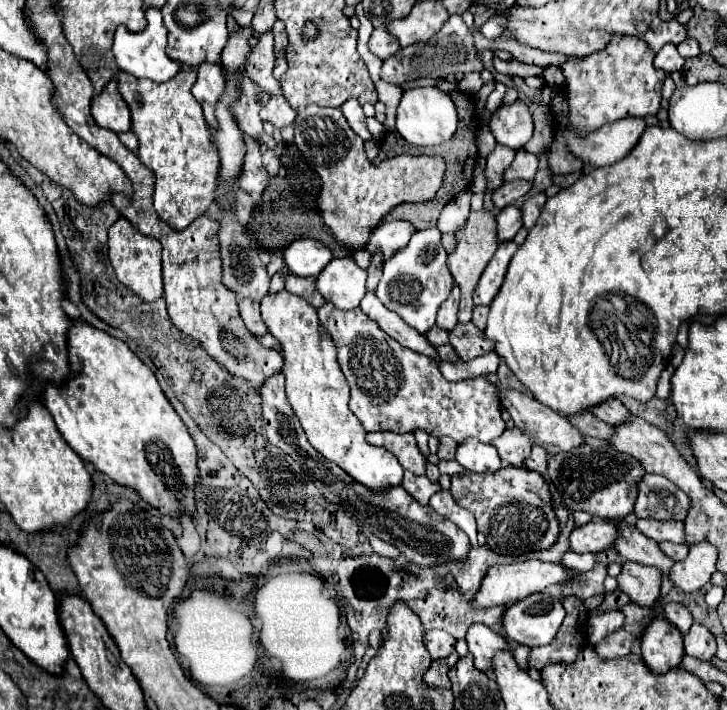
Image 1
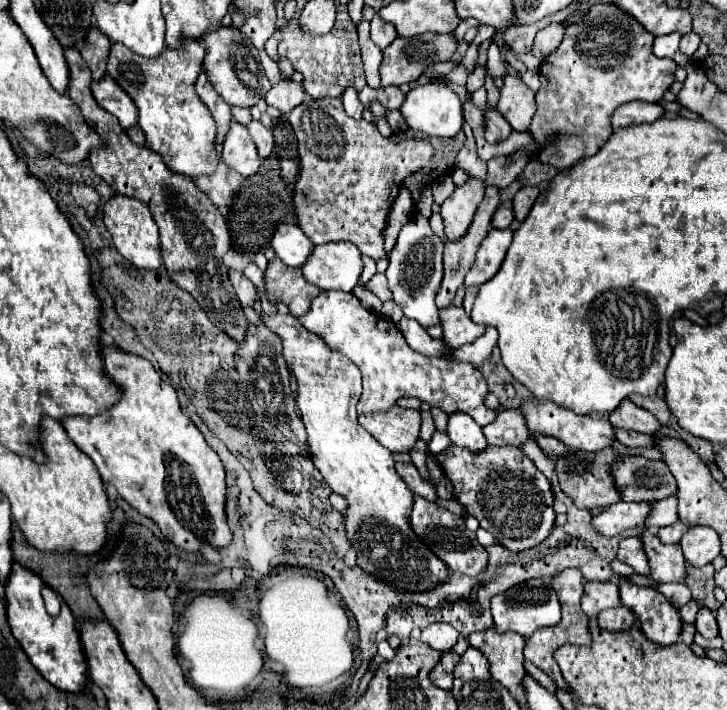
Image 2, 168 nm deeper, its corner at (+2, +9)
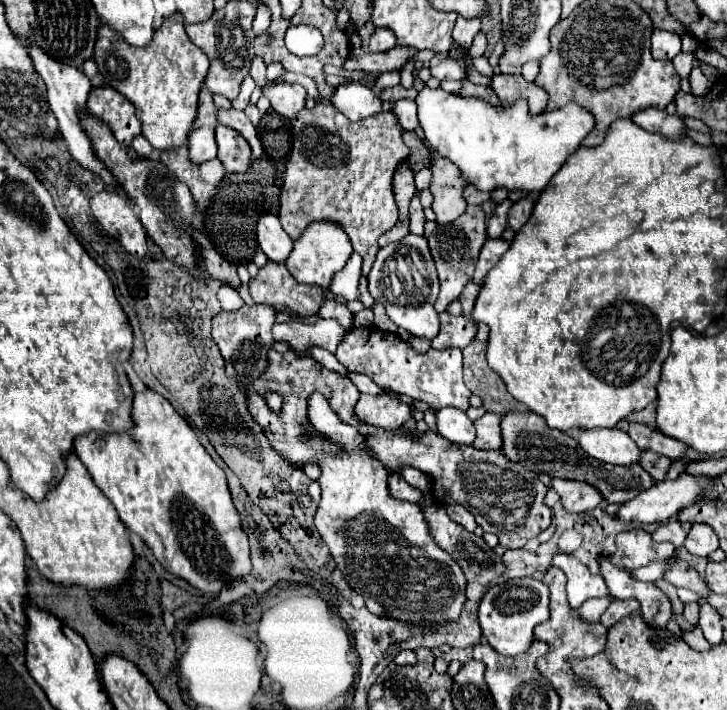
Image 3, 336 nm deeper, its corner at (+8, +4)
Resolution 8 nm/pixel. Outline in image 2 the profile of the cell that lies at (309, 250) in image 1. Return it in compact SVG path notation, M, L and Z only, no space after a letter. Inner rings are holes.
M279 224L271 244L277 258L293 268L301 268L313 250L313 242L295 224Z

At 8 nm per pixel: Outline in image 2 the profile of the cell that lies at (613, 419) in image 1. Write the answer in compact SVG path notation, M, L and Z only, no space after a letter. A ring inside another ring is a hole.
M625 400L615 412L611 412L611 414L609 414L609 420L611 420L611 424L613 424L615 428L635 430L635 432L649 434L649 436L659 434L661 428L663 428L663 424L659 424L659 420L657 420L651 412L635 406L635 404L629 402L629 400Z

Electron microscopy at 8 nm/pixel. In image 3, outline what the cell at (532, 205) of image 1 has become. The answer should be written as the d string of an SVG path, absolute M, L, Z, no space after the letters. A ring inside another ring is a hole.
M527 195L527 197L513 203L513 207L509 211L509 227L513 231L519 231L519 227L529 219L533 203L535 203L535 195Z

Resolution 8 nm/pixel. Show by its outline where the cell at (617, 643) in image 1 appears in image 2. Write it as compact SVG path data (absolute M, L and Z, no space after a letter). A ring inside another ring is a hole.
M619 606L619 608L607 608L607 612L599 614L599 628L611 630L611 632L621 632L627 630L631 626L635 626L635 614L627 608L627 606Z

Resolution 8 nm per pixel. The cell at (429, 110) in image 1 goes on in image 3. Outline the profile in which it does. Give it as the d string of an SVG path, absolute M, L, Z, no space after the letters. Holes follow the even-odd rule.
M429 87L419 91L415 103L429 147L441 157L451 159L461 169L461 175L481 191L497 187L507 187L509 191L543 191L595 125L593 115L579 109L579 105L565 105L557 111L531 117L525 101L517 101L505 109Z

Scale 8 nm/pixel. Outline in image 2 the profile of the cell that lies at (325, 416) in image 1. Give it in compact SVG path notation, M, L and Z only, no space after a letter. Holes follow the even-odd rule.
M263 314L265 324L281 336L283 342L283 356L287 364L291 364L297 382L299 382L299 398L297 404L303 414L303 422L309 434L309 448L313 456L313 464L329 484L333 492L343 496L347 500L347 512L343 514L343 526L347 532L349 544L357 550L357 564L367 574L377 576L383 584L391 584L391 588L399 588L405 592L429 592L431 588L437 588L439 584L445 584L449 578L449 568L439 560L419 538L415 538L415 532L411 532L411 504L413 494L403 484L399 474L395 472L395 460L391 450L383 448L359 422L357 422L357 410L355 404L359 400L361 392L361 372L347 360L341 352L335 352L333 348L327 348L323 344L323 338L315 336L313 332L307 332L303 324L291 314L287 316L267 316Z

